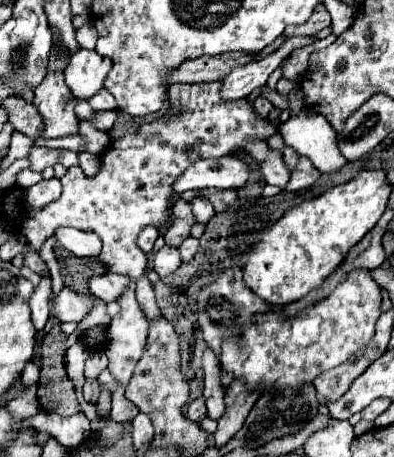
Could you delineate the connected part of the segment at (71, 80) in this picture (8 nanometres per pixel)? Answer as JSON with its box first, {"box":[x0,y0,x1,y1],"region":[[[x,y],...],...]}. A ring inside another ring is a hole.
{"box":[66,49,112,99],"region":[[[80,49],[70,55],[70,65],[66,67],[66,85],[70,87],[76,99],[90,99],[100,89],[104,89],[104,81],[112,69],[112,61],[108,57],[100,57],[96,51]]]}

